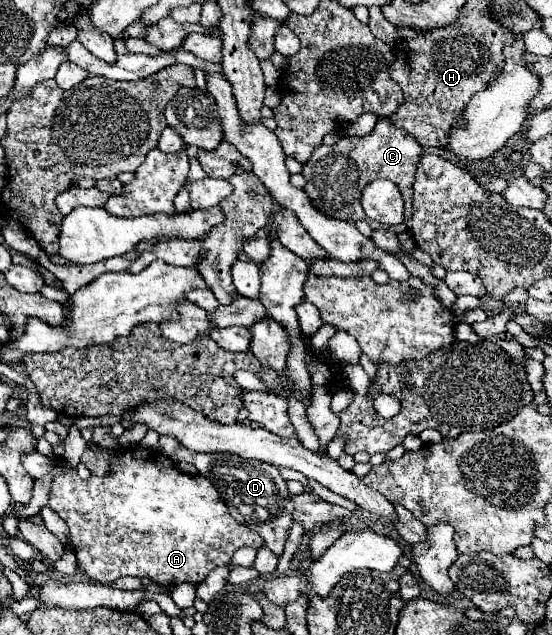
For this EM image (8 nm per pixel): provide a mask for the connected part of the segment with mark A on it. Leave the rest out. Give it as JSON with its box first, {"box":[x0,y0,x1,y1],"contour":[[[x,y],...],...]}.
{"box":[49,449,263,587],"contour":[[[137,449],[117,451],[117,453],[115,453],[115,459],[111,461],[111,471],[105,473],[105,475],[91,475],[89,479],[81,479],[79,473],[77,473],[77,469],[69,467],[69,465],[61,459],[61,461],[59,461],[59,473],[53,477],[53,483],[51,483],[49,507],[69,525],[69,531],[71,531],[71,547],[73,547],[73,551],[77,553],[79,569],[81,569],[83,573],[87,573],[89,579],[99,581],[99,583],[113,583],[115,579],[127,577],[127,575],[131,575],[131,577],[149,577],[149,579],[153,579],[157,585],[163,585],[163,587],[177,585],[177,583],[183,583],[183,581],[187,581],[187,583],[201,583],[201,581],[209,575],[209,571],[213,571],[213,569],[219,567],[219,565],[227,565],[227,563],[231,561],[233,553],[235,553],[239,547],[249,545],[249,547],[259,549],[259,547],[263,545],[263,539],[261,539],[257,533],[253,533],[249,527],[237,523],[237,521],[231,517],[231,513],[229,513],[227,505],[223,503],[219,491],[211,485],[211,481],[209,481],[207,477],[203,477],[203,475],[191,477],[191,475],[185,475],[185,473],[177,471],[175,465],[173,465],[173,461],[171,461],[169,457],[165,457],[163,453],[157,453],[157,459],[153,459],[151,453],[149,453],[147,457],[137,457]]]}

